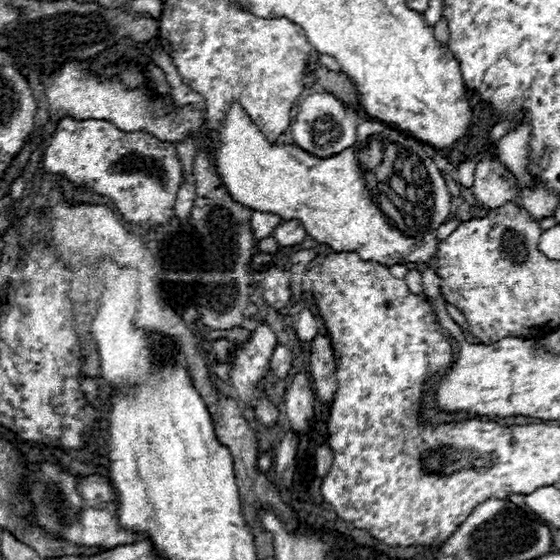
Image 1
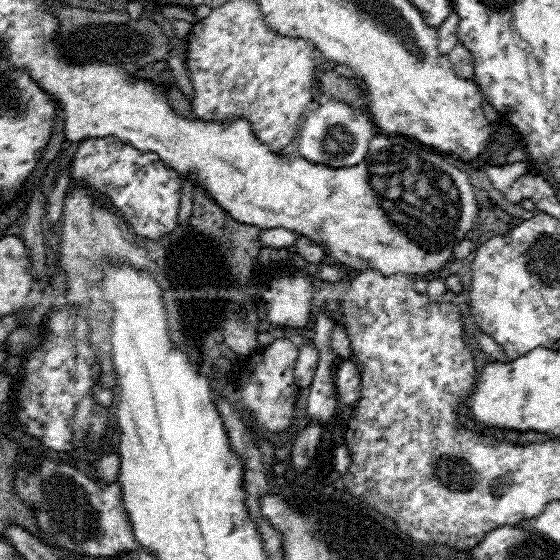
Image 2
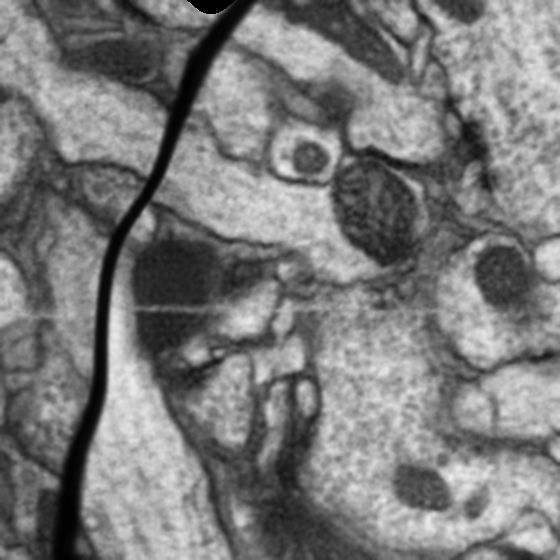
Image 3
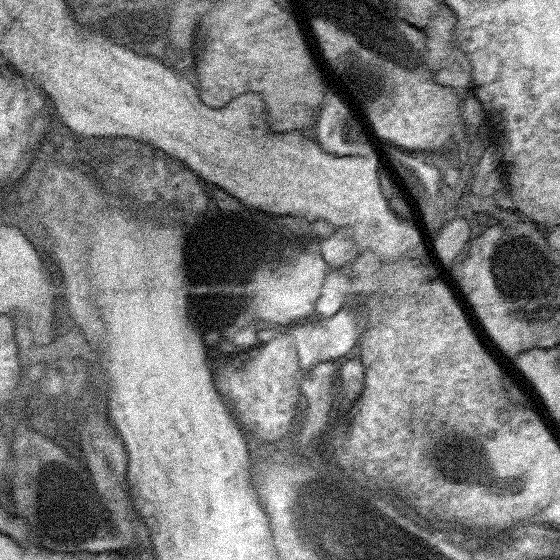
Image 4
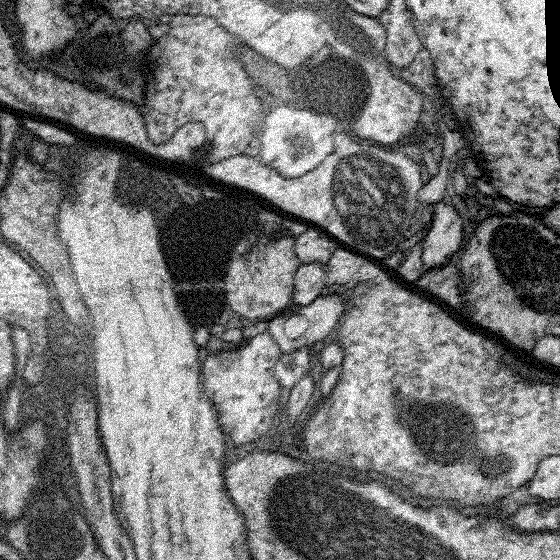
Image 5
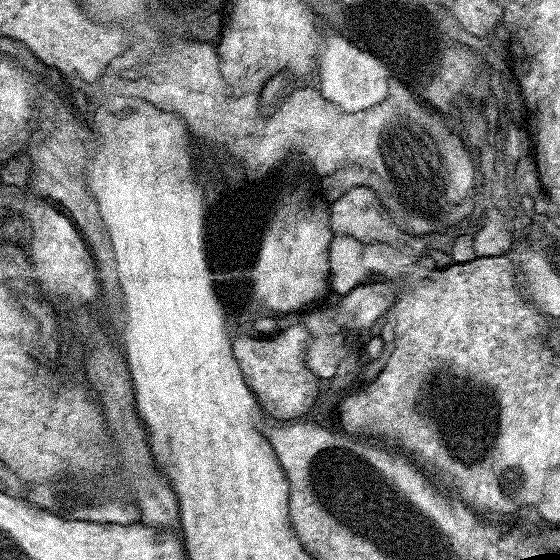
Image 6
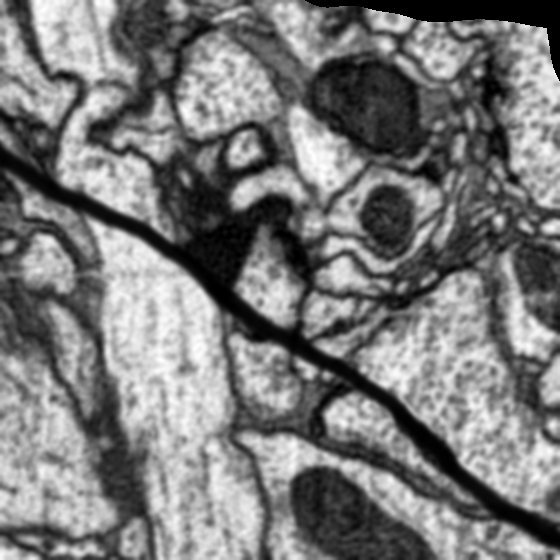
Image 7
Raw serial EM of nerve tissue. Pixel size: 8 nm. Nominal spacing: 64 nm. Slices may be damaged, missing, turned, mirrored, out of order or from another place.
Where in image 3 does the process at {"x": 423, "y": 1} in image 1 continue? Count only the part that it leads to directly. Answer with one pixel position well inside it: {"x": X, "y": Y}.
{"x": 398, "y": 14}

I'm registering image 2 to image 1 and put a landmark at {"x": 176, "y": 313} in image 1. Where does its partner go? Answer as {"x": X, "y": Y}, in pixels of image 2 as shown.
{"x": 196, "y": 331}

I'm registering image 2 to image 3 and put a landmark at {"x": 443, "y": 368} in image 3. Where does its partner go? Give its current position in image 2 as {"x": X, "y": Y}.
{"x": 481, "y": 354}

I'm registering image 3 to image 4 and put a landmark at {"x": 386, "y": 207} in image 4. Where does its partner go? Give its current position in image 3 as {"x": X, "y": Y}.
{"x": 341, "y": 231}

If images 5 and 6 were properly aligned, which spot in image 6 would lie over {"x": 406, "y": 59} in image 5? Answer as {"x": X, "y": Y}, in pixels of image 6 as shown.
{"x": 478, "y": 29}

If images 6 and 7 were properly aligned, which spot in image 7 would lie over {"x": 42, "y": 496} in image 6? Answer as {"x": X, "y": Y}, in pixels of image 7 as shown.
{"x": 24, "y": 533}

